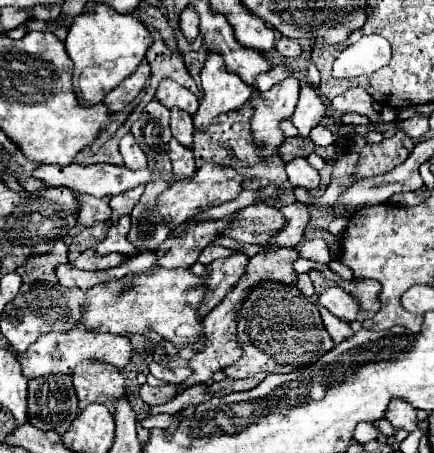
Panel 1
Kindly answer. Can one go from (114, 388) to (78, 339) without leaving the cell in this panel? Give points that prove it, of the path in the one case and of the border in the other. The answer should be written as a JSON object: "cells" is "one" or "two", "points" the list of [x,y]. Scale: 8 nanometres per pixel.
{"cells":"two","points":[[71,376],[74,373],[74,369],[84,361],[110,364],[122,371]]}

